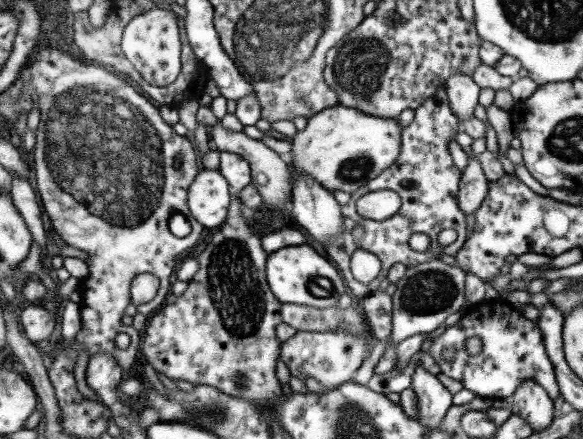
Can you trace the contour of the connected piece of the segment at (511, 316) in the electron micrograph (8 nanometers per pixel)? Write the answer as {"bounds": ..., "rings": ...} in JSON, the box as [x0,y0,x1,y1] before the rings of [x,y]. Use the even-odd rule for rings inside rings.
{"bounds":[427,300,559,402],"rings":[[[481,300],[471,306],[469,312],[457,320],[457,324],[443,328],[431,340],[431,348],[427,352],[433,362],[439,366],[439,372],[451,380],[457,380],[465,390],[473,392],[475,398],[489,398],[489,400],[503,400],[511,398],[513,392],[523,382],[535,382],[541,386],[553,402],[559,402],[559,390],[553,374],[553,366],[545,354],[545,346],[541,340],[541,330],[537,322],[523,318],[521,312],[513,310],[507,304]],[[471,336],[481,338],[481,354],[469,356],[465,352],[465,340]],[[455,348],[455,356],[451,362],[441,358],[443,350]]]}

